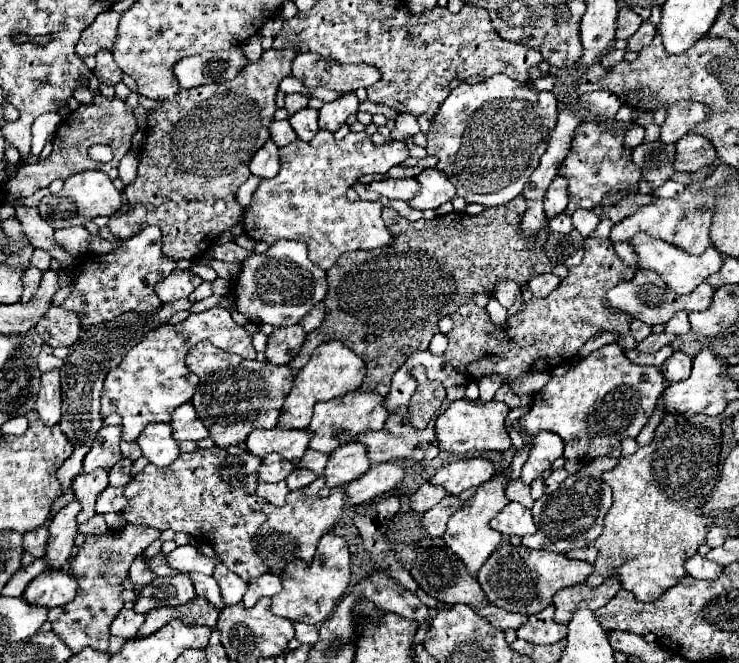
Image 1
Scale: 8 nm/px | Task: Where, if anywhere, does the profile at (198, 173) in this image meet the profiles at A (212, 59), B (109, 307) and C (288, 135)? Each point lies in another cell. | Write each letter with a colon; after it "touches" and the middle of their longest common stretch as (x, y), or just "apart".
A: touches (217, 81)
B: touches (161, 240)
C: touches (268, 128)

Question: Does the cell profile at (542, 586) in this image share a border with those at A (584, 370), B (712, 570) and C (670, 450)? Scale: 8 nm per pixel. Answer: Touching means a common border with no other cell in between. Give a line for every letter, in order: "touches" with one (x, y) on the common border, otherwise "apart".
A: apart
B: apart
C: touches (590, 574)

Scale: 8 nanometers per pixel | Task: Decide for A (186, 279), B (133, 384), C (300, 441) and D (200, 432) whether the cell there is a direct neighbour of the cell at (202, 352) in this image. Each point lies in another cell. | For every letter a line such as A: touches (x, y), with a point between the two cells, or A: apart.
A: apart
B: touches (216, 347)
C: touches (254, 429)
D: touches (200, 418)

